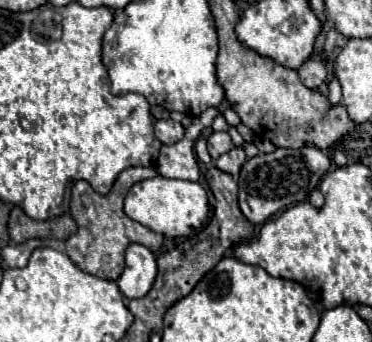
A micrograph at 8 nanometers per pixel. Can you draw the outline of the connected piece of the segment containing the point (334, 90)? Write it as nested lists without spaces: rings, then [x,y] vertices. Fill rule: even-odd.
[[[335,76],[329,83],[328,88],[329,88],[328,99],[331,105],[340,104],[342,101],[342,91]]]

